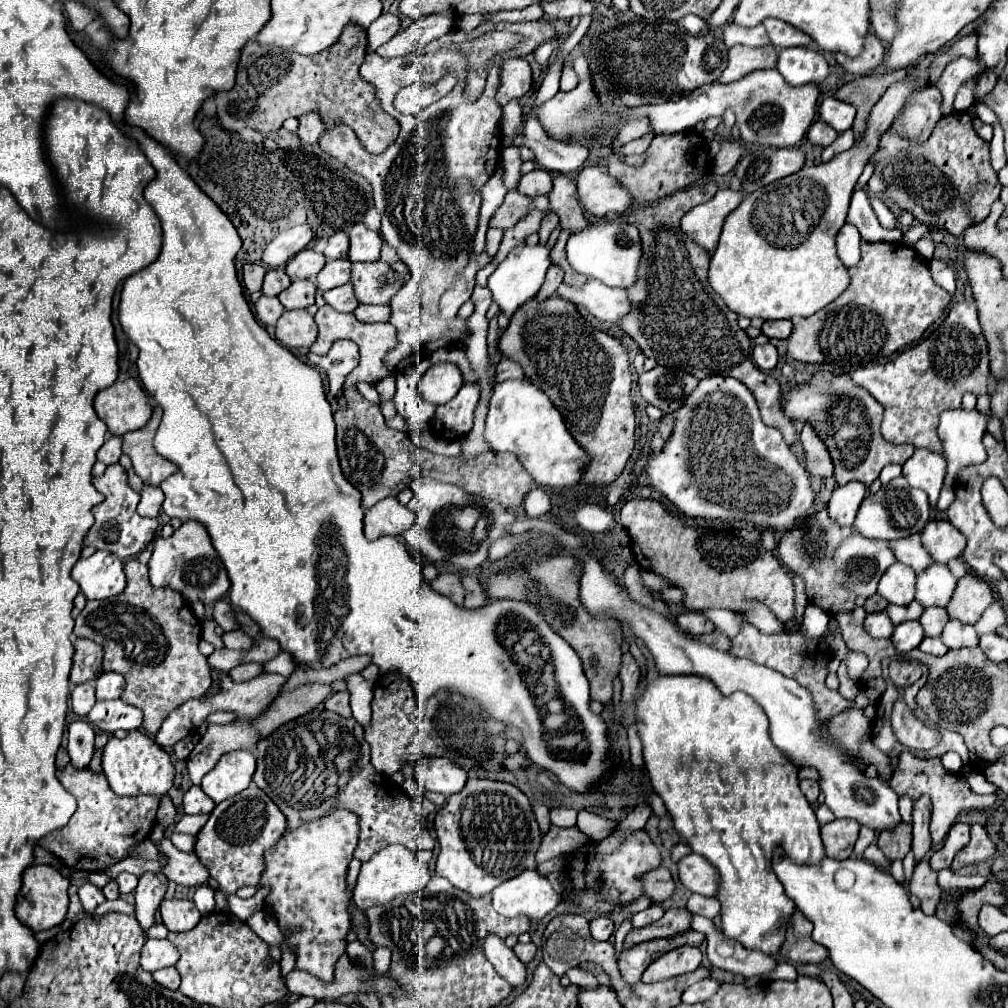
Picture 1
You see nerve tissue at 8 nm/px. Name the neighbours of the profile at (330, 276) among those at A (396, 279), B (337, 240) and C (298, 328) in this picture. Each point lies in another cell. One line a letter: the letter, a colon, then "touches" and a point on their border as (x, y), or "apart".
A: touches (350, 272)
B: touches (337, 258)
C: apart

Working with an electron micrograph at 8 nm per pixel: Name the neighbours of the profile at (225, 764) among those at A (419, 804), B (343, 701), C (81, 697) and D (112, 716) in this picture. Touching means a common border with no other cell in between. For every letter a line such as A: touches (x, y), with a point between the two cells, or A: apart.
A: touches (256, 765)
B: apart
C: apart
D: apart

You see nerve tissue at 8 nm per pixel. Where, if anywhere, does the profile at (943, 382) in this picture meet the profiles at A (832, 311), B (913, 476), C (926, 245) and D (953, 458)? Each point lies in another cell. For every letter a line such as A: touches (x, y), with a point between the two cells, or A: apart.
A: touches (862, 365)
B: touches (929, 449)
C: apart
D: touches (938, 424)

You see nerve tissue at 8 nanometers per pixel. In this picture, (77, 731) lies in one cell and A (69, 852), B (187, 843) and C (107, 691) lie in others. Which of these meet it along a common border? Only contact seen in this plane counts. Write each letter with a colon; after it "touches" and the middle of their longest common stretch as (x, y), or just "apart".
A: touches (77, 767)
B: apart
C: apart

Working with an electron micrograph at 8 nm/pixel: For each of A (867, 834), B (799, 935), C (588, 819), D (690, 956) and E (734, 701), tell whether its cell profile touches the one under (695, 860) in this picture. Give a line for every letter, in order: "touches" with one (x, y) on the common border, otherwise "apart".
A: apart
B: apart
C: apart
D: apart
E: touches (710, 865)

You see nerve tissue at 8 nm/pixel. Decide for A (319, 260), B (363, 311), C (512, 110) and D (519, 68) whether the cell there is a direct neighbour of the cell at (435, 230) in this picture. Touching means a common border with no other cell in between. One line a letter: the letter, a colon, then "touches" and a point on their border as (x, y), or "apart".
A: apart
B: touches (390, 312)
C: touches (500, 124)
D: touches (499, 86)

